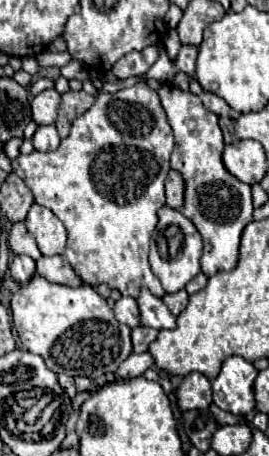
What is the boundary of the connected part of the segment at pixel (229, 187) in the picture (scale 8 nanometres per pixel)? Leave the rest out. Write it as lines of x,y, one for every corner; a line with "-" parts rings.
163,83
157,91
161,105
167,111
169,125
175,135
175,149
171,155
171,169
179,171
185,181
185,203
181,213
193,221
203,237
201,271
213,277
219,271
231,271
239,257
239,237
247,223
253,221
251,185
239,183
221,161
223,133
217,123
217,115
203,107
201,99
189,91
181,91
171,83

